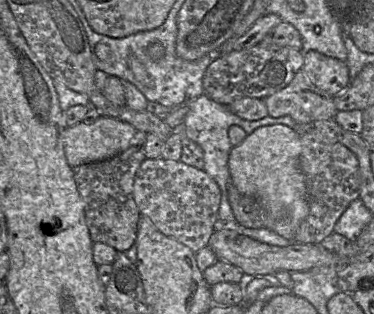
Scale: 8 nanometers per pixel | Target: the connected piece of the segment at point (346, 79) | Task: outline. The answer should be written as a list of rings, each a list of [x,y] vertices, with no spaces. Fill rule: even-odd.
[[[314,50],[304,54],[302,70],[316,87],[332,96],[343,92],[351,81],[345,61]]]

